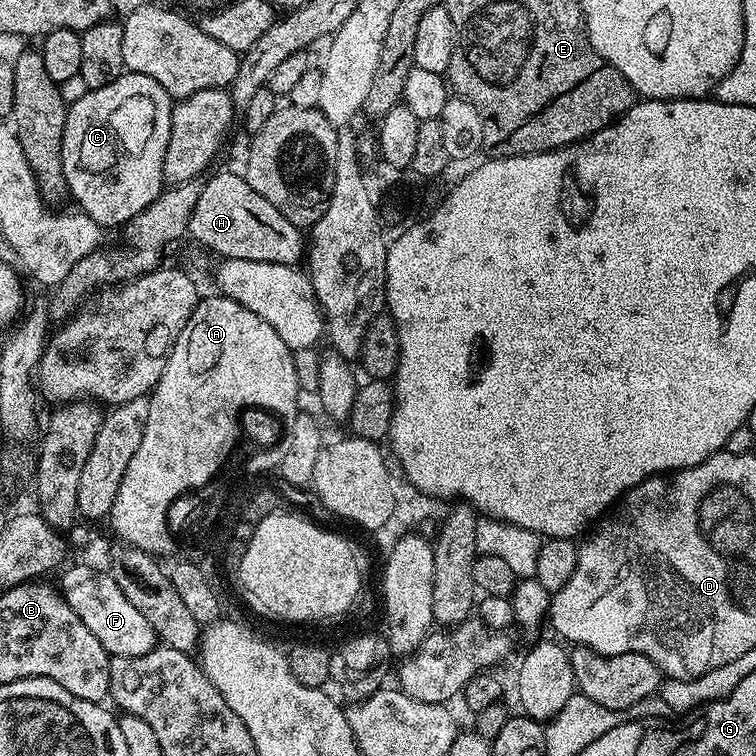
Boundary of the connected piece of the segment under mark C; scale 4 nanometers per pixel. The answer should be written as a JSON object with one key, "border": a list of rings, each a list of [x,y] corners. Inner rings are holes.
{"border":[[[125,71],[114,82],[110,82],[101,88],[93,88],[87,91],[84,97],[68,104],[68,117],[62,134],[62,170],[68,183],[71,199],[74,198],[80,203],[77,204],[79,211],[85,212],[90,218],[94,218],[94,222],[98,222],[101,228],[111,230],[115,224],[120,224],[119,226],[127,225],[146,206],[150,206],[150,202],[159,198],[160,193],[164,191],[166,187],[164,158],[166,156],[166,146],[170,140],[170,118],[172,117],[173,103],[174,100],[168,95],[167,90],[160,86],[154,78],[147,77],[146,74]]]}

